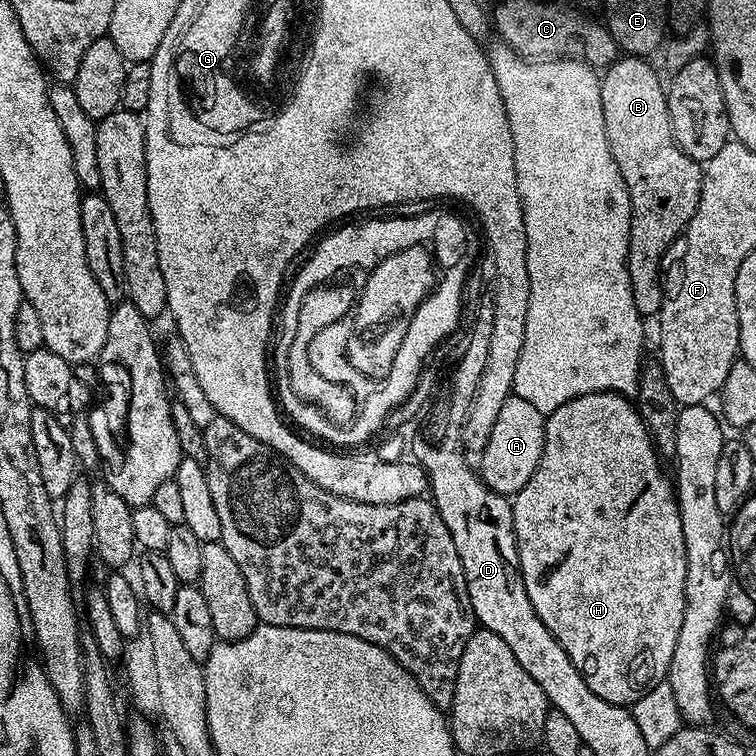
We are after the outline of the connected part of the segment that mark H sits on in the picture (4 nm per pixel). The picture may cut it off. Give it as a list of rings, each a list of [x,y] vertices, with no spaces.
[[[595,392],[594,394],[582,394],[578,398],[574,398],[570,402],[566,402],[562,406],[558,406],[558,410],[547,413],[545,422],[545,446],[541,460],[538,462],[537,468],[533,472],[533,476],[526,486],[522,486],[520,492],[517,492],[512,500],[512,517],[514,518],[514,534],[516,535],[516,549],[518,550],[518,558],[520,559],[520,573],[524,579],[526,586],[526,594],[530,598],[530,606],[534,606],[534,610],[538,614],[538,618],[542,618],[542,622],[546,622],[546,630],[550,630],[550,634],[554,634],[554,638],[558,638],[558,642],[562,646],[562,650],[566,650],[566,654],[570,658],[570,662],[574,662],[574,666],[578,670],[578,674],[586,682],[586,686],[590,686],[590,690],[594,690],[594,694],[598,694],[598,698],[602,698],[611,704],[623,704],[625,706],[633,706],[648,691],[654,690],[659,684],[665,683],[668,678],[668,667],[670,666],[670,658],[674,658],[674,645],[678,642],[678,630],[682,630],[682,618],[684,617],[684,591],[686,590],[686,542],[682,534],[682,518],[680,517],[680,501],[674,491],[673,481],[664,474],[665,465],[659,456],[656,455],[656,449],[653,448],[651,435],[647,427],[643,424],[643,420],[637,412],[637,405],[633,403],[629,397],[619,396],[617,392]]]

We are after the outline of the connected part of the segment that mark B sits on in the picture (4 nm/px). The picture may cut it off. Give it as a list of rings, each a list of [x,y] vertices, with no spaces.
[[[621,55],[611,61],[600,76],[600,93],[602,94],[602,118],[606,122],[606,142],[610,142],[610,154],[618,162],[618,170],[626,182],[630,194],[632,217],[630,218],[630,242],[628,243],[628,273],[630,290],[634,294],[634,306],[638,306],[641,316],[656,318],[664,301],[662,283],[662,265],[664,255],[672,243],[681,239],[687,229],[690,218],[698,206],[704,177],[701,165],[683,152],[676,144],[670,126],[668,113],[668,94],[665,85],[660,85],[660,76],[648,65],[643,56]]]

